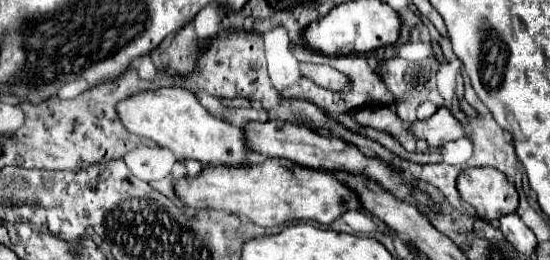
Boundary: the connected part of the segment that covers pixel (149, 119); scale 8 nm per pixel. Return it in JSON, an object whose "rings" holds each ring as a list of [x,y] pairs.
{"rings":[[[157,88],[157,90],[143,90],[117,102],[115,106],[121,124],[137,136],[149,138],[163,148],[169,148],[177,160],[199,160],[203,166],[241,166],[247,164],[245,158],[249,150],[243,146],[243,130],[227,124],[223,120],[213,118],[197,98],[185,88]]]}

